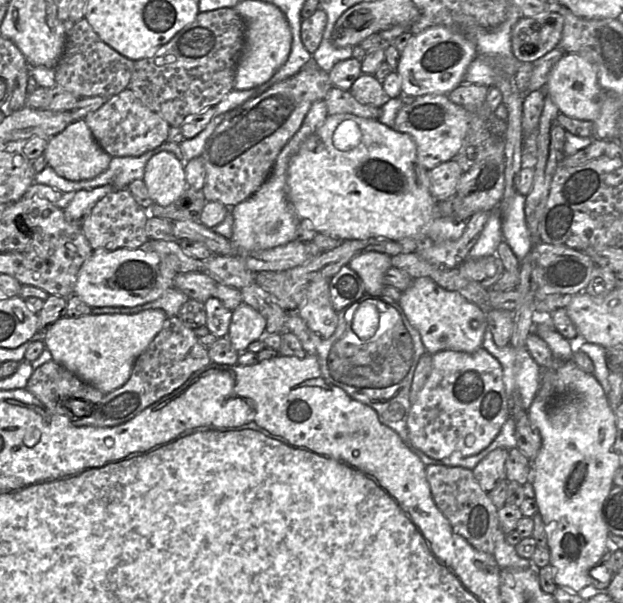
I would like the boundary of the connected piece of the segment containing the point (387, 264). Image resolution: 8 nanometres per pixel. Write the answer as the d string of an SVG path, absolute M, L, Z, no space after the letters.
M376 251L363 252L353 257L348 266L360 276L366 295L382 296L385 274L392 267L390 255Z

